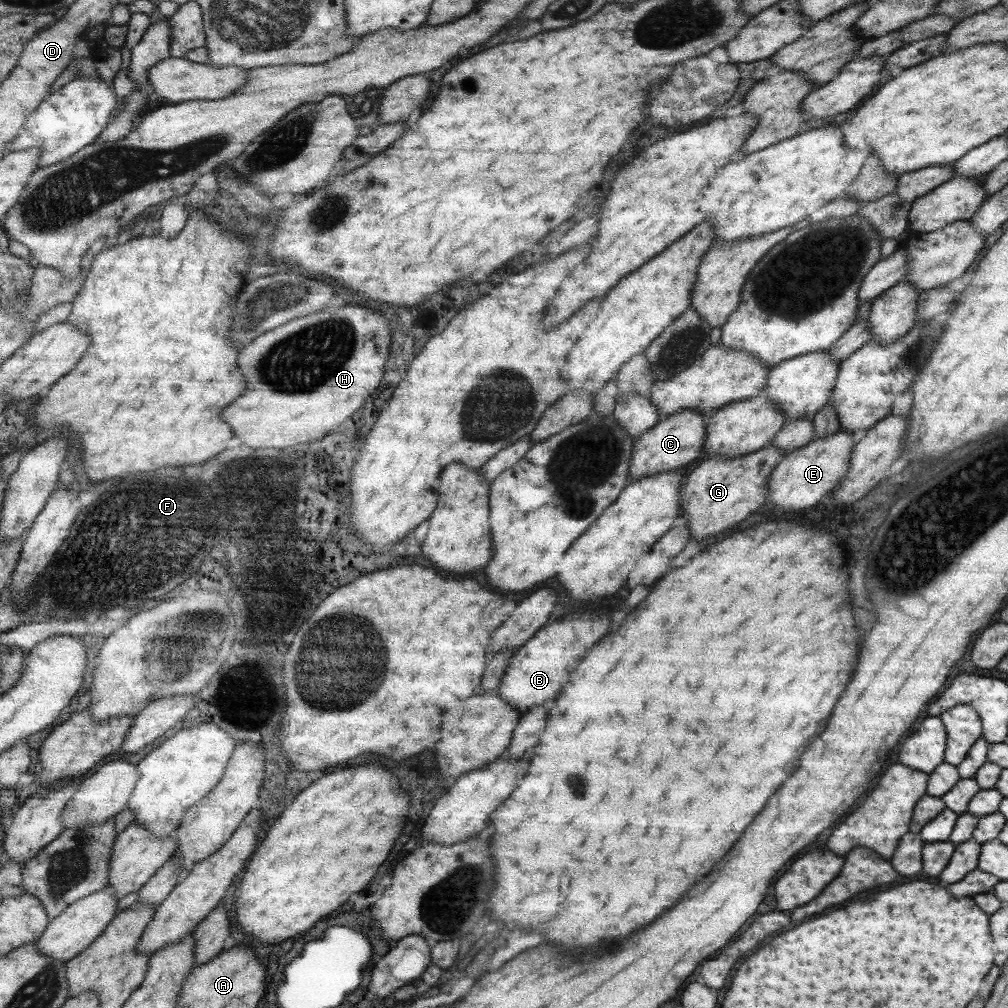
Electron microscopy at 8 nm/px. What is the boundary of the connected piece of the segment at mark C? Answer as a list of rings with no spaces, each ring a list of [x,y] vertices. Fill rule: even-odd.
[[[696,408],[660,418],[654,428],[642,433],[635,442],[630,482],[660,474],[660,472],[670,472],[686,467],[688,462],[692,462],[700,456],[706,440],[707,416],[702,412],[696,412]]]

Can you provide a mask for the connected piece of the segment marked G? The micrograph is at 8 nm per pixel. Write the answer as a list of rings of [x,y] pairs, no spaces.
[[[764,446],[762,449],[740,458],[716,456],[700,462],[690,475],[685,478],[683,512],[679,523],[690,528],[690,540],[706,539],[720,534],[734,524],[747,519],[768,500],[768,482],[771,482],[772,471],[785,456],[776,446]]]

